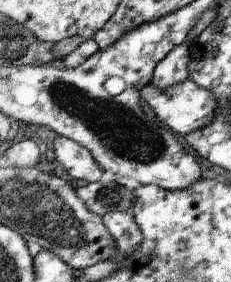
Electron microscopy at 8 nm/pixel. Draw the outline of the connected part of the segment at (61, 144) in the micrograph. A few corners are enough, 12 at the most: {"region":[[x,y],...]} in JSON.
{"region":[[67,137],[52,140],[55,170],[90,183],[102,168]]}

